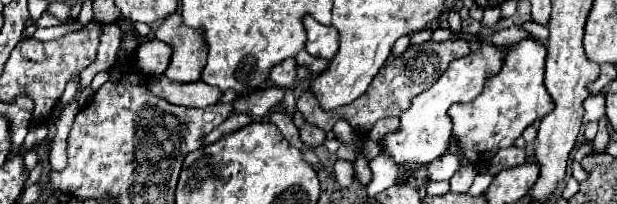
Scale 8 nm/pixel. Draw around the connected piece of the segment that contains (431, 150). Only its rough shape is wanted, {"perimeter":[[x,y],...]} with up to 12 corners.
{"perimeter":[[489,44],[453,60],[413,98],[379,150],[429,164],[451,144],[449,108],[481,94],[501,68]]}

